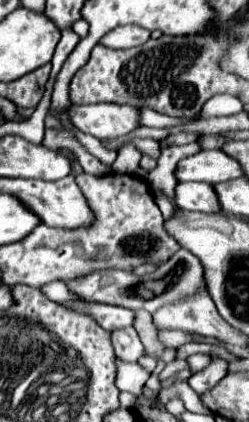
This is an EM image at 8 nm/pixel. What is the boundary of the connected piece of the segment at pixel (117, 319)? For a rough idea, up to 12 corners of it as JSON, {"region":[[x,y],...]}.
{"region":[[73,304],[85,310],[107,332],[133,324],[133,310],[111,304]]}

